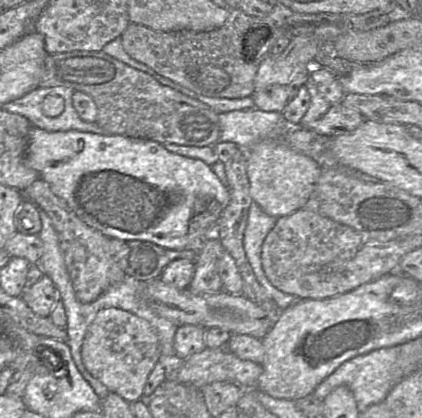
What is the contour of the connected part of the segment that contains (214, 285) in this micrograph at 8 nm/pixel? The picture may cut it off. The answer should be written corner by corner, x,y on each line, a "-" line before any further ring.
216,236
208,237
197,251
195,272
188,289
195,294
207,294
220,291
222,280
218,272
218,260
225,251

